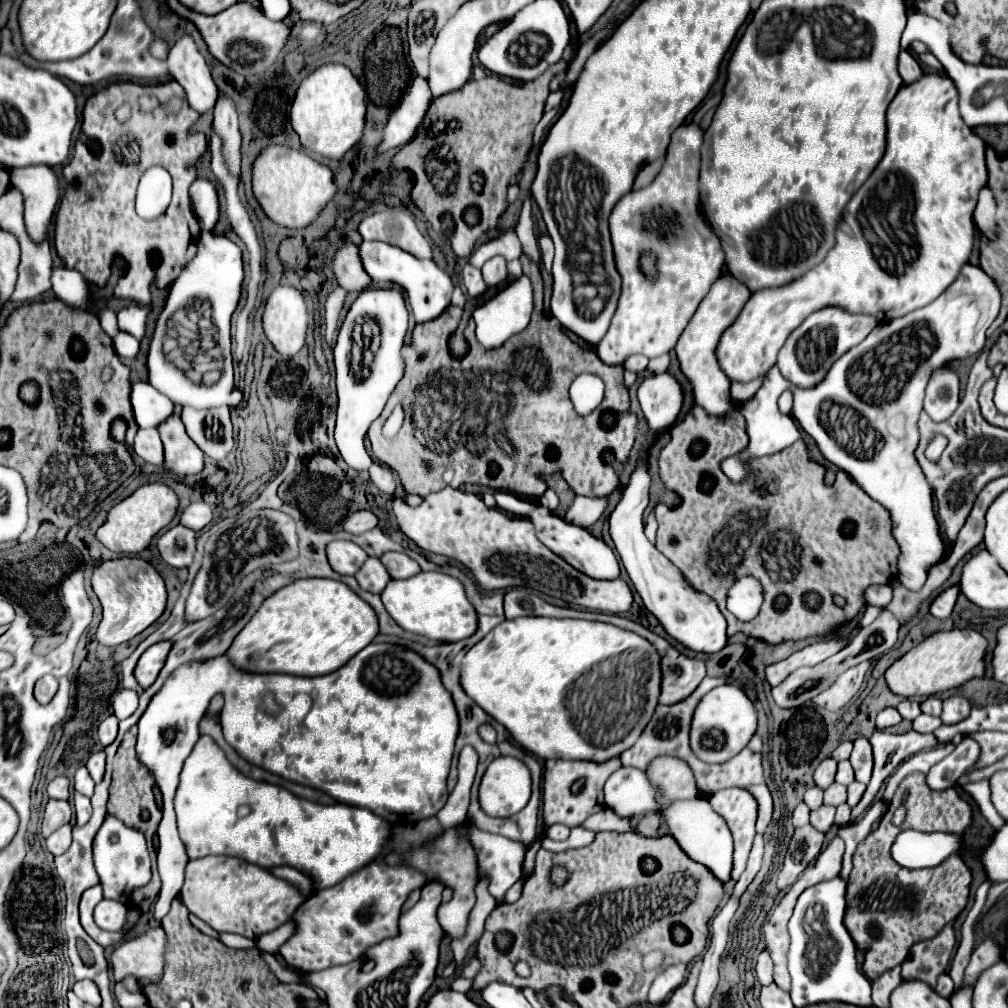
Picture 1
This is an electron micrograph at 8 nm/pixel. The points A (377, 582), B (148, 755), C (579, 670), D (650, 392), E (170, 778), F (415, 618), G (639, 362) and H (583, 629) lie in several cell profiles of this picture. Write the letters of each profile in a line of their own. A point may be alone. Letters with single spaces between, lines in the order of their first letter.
A
B E
C H
D
F
G

